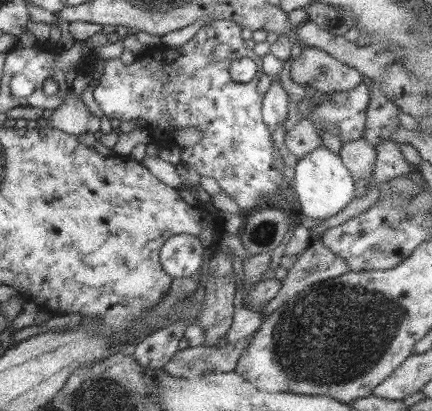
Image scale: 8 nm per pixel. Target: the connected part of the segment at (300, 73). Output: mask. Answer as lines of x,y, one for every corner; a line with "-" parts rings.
309,48
303,49
299,56
292,59
289,78
299,86
311,86
325,94
347,91
362,82
361,73
354,68
331,58
325,52

